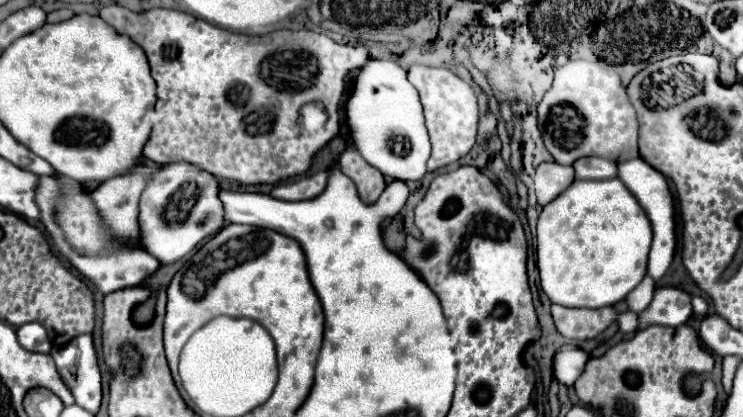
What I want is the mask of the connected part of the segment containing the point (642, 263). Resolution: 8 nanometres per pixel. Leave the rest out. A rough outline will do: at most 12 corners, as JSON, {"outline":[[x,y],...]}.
{"outline":[[618,178],[538,218],[556,330],[624,332],[650,304],[650,220]]}

